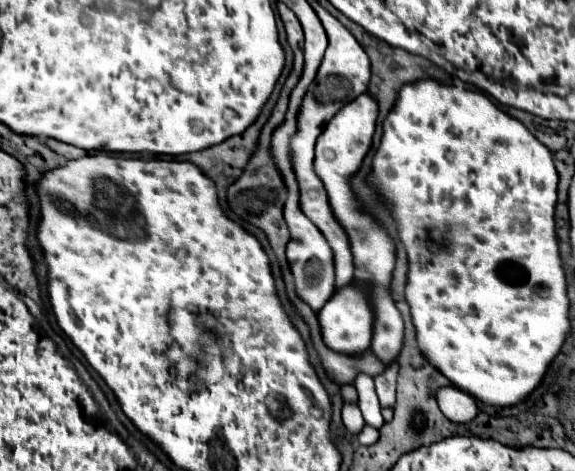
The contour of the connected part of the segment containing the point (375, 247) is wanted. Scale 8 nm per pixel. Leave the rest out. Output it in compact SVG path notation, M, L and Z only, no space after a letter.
M363 93L351 103L347 103L323 129L323 133L317 139L315 145L315 173L321 179L327 197L329 207L343 227L343 231L349 237L353 263L355 263L355 275L353 279L359 283L365 283L371 291L369 293L369 305L373 307L373 339L371 339L371 353L381 361L383 367L391 367L391 363L399 357L401 345L403 345L403 319L397 311L393 299L391 299L391 271L395 267L395 243L393 239L379 227L371 217L361 215L355 209L353 195L349 191L347 179L359 169L365 153L371 147L371 137L375 133L375 121L377 121L377 107L375 101Z

